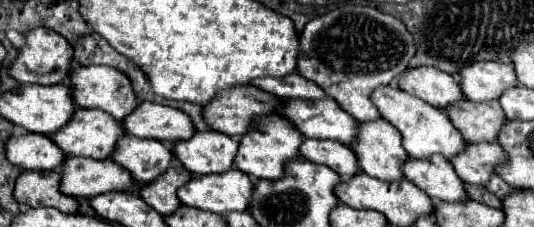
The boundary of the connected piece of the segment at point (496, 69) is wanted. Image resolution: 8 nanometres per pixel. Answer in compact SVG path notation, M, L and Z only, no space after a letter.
M472 63L470 67L462 67L462 71L458 73L458 85L462 87L462 95L470 101L494 101L502 95L502 91L516 87L516 73L514 67L508 63Z

